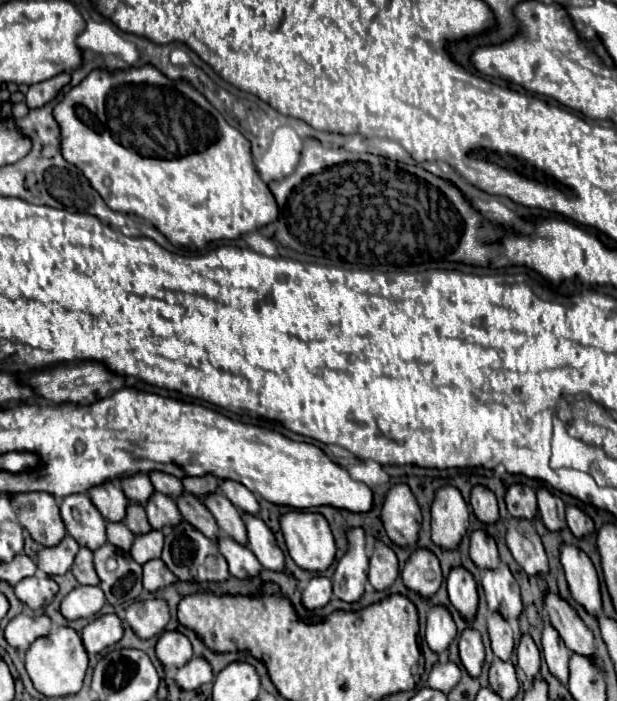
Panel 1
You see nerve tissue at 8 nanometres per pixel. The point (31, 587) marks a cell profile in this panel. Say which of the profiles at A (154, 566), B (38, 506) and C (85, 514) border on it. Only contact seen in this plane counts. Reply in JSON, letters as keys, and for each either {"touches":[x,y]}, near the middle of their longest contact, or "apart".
{"A":"apart","B":"apart","C":"apart"}

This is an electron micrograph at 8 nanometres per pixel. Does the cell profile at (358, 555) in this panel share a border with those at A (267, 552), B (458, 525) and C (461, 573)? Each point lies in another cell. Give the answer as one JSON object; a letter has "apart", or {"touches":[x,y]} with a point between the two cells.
{"A":"apart","B":"apart","C":"apart"}

